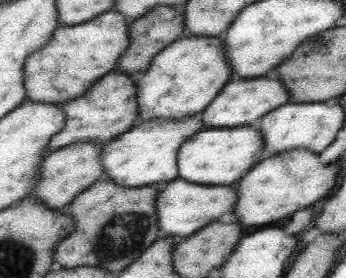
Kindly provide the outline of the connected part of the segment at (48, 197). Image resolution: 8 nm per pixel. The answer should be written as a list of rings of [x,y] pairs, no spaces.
[[[82,142],[48,152],[42,162],[40,179],[31,191],[31,196],[37,197],[46,207],[63,211],[88,186],[104,177],[102,147],[99,143]]]

